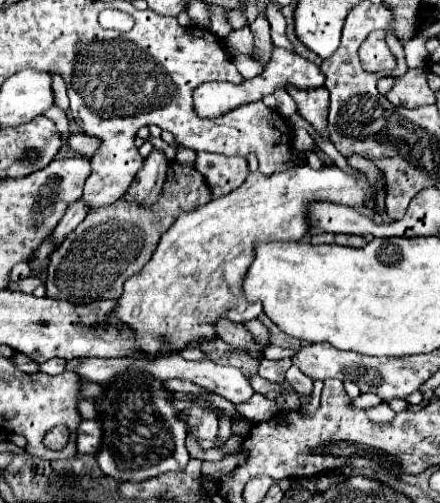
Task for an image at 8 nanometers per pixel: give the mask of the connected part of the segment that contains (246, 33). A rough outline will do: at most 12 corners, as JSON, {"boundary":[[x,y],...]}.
{"boundary":[[249,24],[228,37],[240,53],[254,55],[254,37]]}

